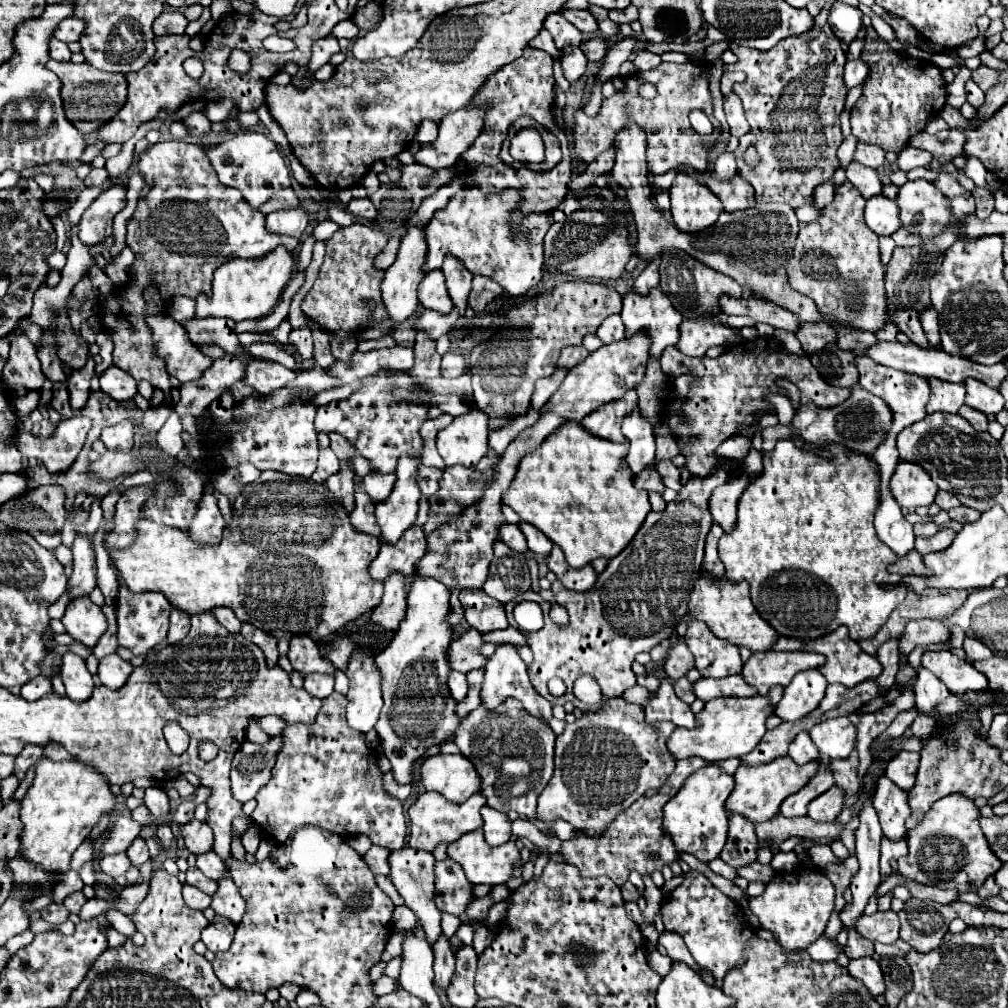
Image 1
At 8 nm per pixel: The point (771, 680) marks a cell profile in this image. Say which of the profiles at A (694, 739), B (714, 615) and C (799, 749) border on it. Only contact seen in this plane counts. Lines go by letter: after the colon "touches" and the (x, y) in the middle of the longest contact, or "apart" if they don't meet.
A: touches (771, 689)
B: touches (762, 651)
C: apart

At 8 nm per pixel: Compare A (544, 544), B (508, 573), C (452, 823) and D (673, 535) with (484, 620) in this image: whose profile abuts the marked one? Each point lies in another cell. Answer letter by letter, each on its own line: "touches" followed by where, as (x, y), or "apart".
A: apart
B: touches (492, 597)
C: apart
D: touches (506, 615)

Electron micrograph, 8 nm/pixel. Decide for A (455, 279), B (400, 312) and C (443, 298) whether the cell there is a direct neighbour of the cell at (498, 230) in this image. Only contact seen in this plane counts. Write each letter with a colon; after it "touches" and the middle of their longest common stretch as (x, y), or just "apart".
A: touches (457, 260)
B: touches (425, 251)
C: touches (432, 270)

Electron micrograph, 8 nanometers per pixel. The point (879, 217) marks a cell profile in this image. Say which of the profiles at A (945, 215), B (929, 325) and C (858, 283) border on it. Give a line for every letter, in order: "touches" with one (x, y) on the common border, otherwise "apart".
A: touches (899, 213)
B: apart
C: touches (866, 222)

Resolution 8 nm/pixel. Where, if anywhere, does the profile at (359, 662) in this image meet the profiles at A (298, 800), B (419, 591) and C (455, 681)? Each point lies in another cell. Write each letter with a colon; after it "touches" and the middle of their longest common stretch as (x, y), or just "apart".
A: touches (346, 719)
B: touches (380, 689)
C: apart

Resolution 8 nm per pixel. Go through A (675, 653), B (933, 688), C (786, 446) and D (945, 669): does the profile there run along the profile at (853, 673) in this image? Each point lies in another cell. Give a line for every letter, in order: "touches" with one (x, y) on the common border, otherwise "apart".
A: apart
B: apart
C: touches (823, 635)
D: apart

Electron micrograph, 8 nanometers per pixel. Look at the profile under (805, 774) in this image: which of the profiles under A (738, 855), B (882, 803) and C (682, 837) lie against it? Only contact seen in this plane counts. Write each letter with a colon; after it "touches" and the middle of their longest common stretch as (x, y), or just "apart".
A: touches (743, 816)
B: apart
C: touches (729, 795)

